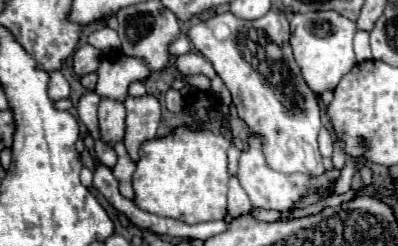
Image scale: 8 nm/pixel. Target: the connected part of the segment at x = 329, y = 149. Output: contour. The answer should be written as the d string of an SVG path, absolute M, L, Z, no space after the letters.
M326 128L320 130L318 144L320 144L322 156L324 156L324 158L332 158L332 152L334 152L334 140L332 140L332 134L330 134Z

